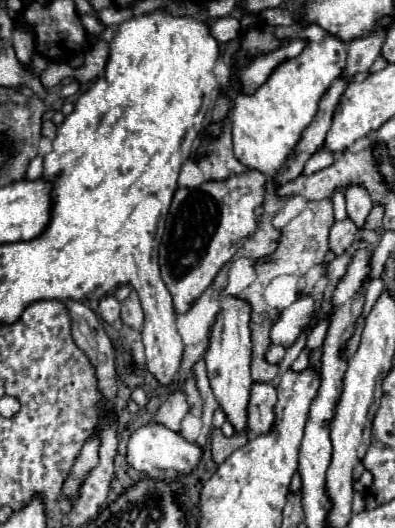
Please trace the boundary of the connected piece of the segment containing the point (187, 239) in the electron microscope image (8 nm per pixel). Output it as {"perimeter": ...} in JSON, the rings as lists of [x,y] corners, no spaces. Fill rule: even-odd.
{"perimeter":[[[252,169],[226,181],[206,181],[196,189],[176,191],[160,243],[160,271],[166,289],[172,293],[178,315],[184,315],[194,305],[194,301],[210,287],[222,265],[238,251],[240,243],[254,233],[264,183],[264,173]]]}

